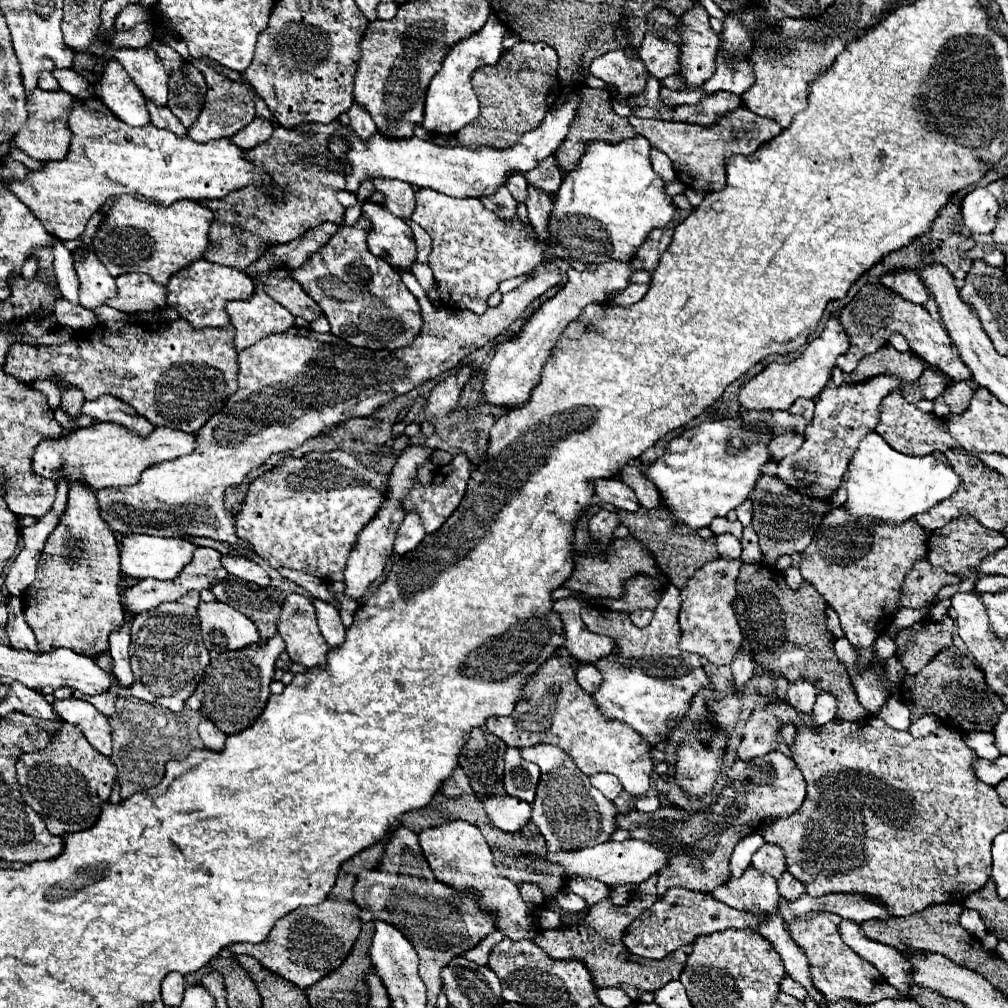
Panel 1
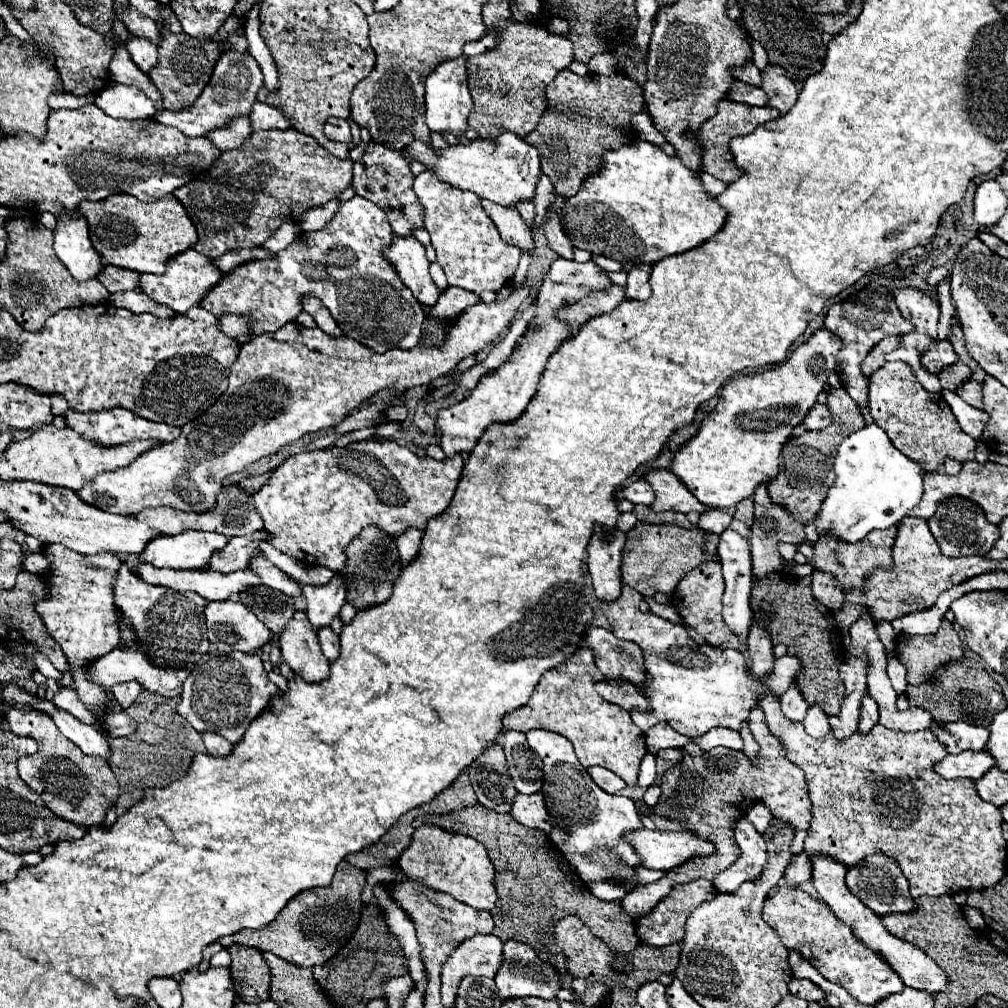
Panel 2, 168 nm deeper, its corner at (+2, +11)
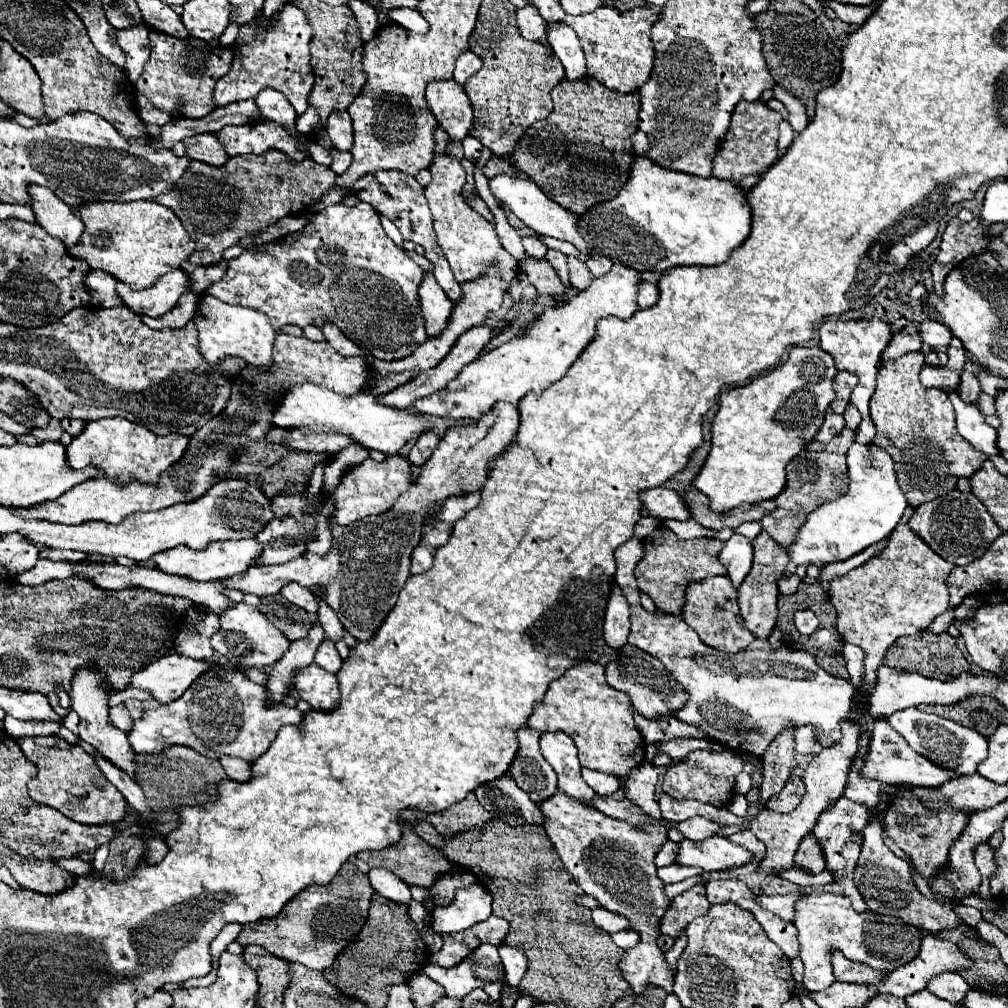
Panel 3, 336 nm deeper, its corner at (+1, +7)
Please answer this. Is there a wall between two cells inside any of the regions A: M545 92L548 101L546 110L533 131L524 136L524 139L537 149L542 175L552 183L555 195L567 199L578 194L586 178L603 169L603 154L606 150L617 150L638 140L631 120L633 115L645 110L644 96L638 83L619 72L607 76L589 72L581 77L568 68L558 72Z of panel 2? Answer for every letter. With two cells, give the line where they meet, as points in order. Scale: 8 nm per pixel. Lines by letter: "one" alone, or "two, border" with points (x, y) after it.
A: one

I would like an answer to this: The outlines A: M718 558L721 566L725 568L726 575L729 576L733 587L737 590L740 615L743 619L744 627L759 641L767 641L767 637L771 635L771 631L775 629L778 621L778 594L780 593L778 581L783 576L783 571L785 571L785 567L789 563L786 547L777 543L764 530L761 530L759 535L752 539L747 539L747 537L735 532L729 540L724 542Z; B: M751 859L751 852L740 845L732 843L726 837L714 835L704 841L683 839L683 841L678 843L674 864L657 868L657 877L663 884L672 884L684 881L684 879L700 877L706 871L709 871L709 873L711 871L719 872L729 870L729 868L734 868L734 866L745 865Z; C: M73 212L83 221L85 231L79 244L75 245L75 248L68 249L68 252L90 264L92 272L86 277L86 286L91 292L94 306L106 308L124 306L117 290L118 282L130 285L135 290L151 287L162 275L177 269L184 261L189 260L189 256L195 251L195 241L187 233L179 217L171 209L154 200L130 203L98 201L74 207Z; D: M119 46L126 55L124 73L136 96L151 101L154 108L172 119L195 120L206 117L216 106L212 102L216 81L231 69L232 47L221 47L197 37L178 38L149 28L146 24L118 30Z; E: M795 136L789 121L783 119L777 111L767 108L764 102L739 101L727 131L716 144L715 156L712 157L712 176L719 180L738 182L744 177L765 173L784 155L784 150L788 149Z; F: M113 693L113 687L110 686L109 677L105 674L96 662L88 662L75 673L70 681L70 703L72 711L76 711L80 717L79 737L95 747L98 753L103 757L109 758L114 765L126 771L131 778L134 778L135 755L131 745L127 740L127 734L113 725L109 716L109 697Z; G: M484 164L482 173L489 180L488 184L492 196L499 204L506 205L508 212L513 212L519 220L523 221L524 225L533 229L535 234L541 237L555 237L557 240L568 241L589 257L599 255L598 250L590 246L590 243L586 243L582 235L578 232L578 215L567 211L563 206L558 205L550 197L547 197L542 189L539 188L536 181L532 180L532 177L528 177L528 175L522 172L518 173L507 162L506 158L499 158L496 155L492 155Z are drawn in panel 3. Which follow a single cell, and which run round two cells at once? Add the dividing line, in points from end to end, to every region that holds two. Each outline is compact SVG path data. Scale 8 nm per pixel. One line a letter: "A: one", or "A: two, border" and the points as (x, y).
A: two, border (751, 539), (753, 549), (751, 567), (738, 589)
B: two, border (674, 864), (698, 867), (704, 871)
C: two, border (92, 270), (105, 270), (118, 281)
D: two, border (150, 28), (147, 33), (150, 54), (142, 71), (132, 84)
E: two, border (783, 119), (779, 123), (777, 139), (777, 152), (779, 156)
F: one
G: two, border (516, 173), (503, 172), (495, 174), (488, 179)

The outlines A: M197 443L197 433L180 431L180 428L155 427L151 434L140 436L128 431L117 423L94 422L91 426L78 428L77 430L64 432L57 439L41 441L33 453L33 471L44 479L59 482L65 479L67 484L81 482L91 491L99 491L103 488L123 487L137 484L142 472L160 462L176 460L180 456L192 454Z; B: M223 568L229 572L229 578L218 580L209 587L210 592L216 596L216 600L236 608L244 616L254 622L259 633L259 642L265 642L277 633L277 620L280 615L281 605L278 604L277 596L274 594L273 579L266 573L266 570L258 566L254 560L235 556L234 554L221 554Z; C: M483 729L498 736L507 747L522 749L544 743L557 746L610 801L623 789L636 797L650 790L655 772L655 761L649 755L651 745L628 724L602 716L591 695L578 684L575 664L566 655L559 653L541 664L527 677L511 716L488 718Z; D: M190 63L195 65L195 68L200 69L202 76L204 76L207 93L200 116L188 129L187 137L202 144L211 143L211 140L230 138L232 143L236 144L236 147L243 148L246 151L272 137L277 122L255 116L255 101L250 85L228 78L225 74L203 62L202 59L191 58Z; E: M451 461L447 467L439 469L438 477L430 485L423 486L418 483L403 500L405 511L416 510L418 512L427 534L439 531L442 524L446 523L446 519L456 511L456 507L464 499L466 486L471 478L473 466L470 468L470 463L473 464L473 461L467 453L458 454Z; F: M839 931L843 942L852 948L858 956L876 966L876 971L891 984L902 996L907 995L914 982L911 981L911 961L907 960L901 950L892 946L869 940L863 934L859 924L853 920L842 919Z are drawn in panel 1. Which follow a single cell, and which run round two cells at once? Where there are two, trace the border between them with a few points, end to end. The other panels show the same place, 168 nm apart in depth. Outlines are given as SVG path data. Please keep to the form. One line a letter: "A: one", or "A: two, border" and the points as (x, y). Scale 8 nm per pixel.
A: one
B: two, border (229, 575), (255, 582), (260, 586), (271, 586)
C: two, border (589, 776), (598, 772), (608, 772), (619, 780), (623, 788)
D: two, border (255, 116), (246, 126), (229, 137)
E: one
F: one

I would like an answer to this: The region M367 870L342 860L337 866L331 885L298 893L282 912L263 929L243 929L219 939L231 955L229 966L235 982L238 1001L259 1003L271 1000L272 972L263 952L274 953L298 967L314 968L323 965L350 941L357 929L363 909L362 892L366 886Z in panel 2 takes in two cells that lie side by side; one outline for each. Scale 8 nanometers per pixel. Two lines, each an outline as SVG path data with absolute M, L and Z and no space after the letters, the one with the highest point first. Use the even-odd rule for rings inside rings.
M342 860L337 866L331 885L298 893L282 912L263 929L243 929L219 939L223 948L232 945L254 947L274 953L298 967L314 968L323 965L350 941L357 929L363 909L362 892L366 886L367 870Z
M232 945L227 949L231 955L231 965L229 968L235 982L238 1001L253 1004L271 1000L270 986L272 972L269 963L265 962L262 955L263 951L244 945Z

